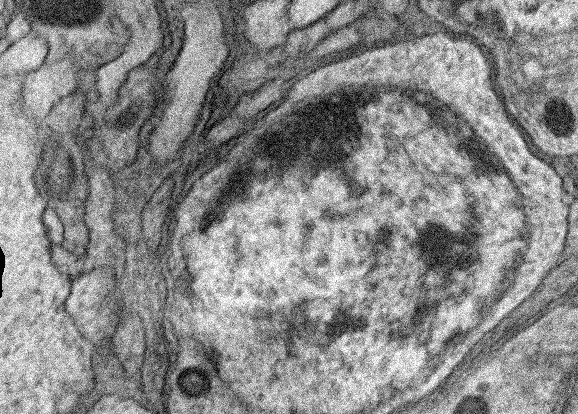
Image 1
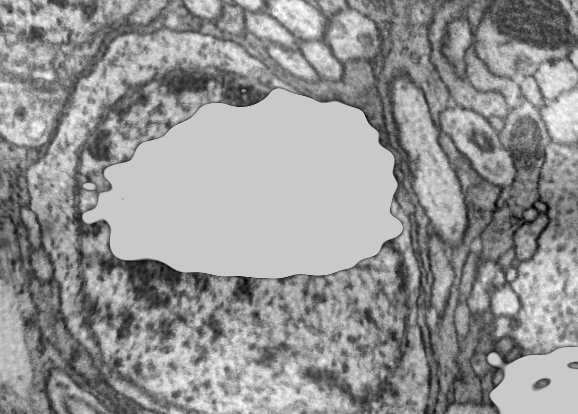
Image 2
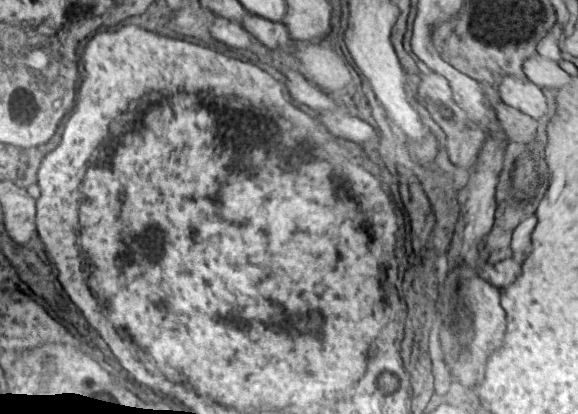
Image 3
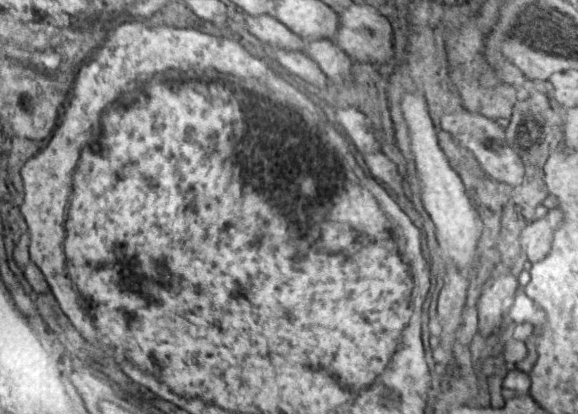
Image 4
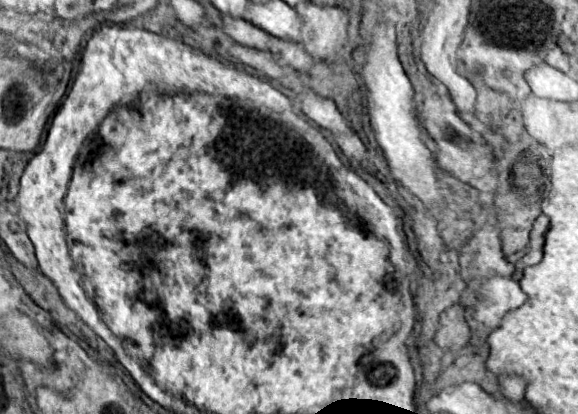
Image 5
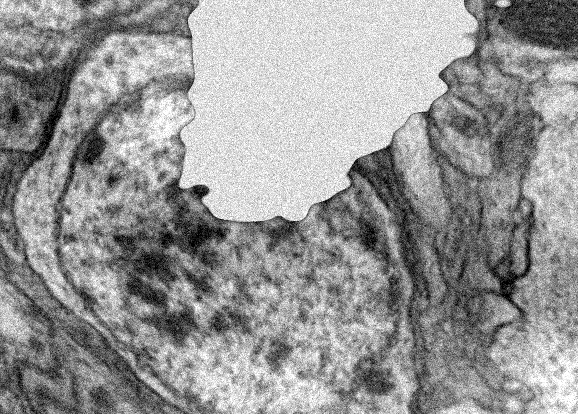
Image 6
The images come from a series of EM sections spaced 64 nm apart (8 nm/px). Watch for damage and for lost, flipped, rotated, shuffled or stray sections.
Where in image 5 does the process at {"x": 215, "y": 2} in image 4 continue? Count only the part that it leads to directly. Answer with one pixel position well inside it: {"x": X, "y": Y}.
{"x": 187, "y": 11}

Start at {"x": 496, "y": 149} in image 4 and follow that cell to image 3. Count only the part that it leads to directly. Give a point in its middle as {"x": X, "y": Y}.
{"x": 463, "y": 139}

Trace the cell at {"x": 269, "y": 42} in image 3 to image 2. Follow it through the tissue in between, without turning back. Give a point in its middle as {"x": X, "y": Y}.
{"x": 328, "y": 67}

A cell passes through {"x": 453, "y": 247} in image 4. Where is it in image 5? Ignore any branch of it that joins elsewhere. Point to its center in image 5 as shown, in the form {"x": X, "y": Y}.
{"x": 390, "y": 95}

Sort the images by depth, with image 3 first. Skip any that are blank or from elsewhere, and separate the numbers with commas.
3, 1, 5, 6, 2, 4

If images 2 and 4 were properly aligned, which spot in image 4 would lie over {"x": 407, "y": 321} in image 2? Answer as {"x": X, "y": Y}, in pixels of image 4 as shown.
{"x": 407, "y": 322}

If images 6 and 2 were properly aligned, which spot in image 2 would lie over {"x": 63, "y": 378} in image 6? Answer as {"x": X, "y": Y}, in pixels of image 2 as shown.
{"x": 42, "y": 404}

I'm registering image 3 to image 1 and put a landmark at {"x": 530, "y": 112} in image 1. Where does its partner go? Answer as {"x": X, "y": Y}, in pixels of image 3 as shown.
{"x": 51, "y": 102}

